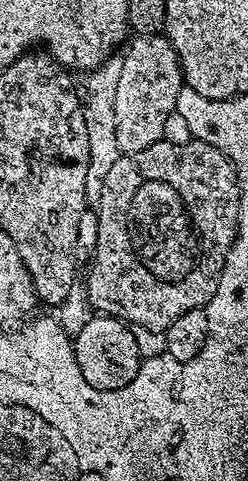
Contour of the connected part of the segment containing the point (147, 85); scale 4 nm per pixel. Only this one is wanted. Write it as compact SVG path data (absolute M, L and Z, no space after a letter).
M166 34L151 35L144 43L135 43L124 54L124 65L117 86L117 145L124 156L136 155L163 139L165 123L175 114L175 102L184 86L179 54L170 45Z

